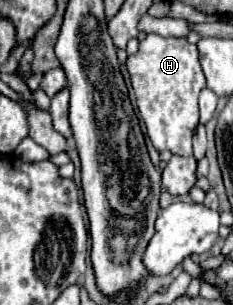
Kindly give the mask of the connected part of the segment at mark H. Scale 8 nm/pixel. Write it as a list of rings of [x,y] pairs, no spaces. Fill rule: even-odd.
[[[148,34],[140,42],[138,52],[128,56],[126,70],[130,74],[136,104],[154,148],[158,152],[170,150],[178,156],[192,156],[192,134],[198,126],[198,94],[206,86],[196,46],[186,38]]]

